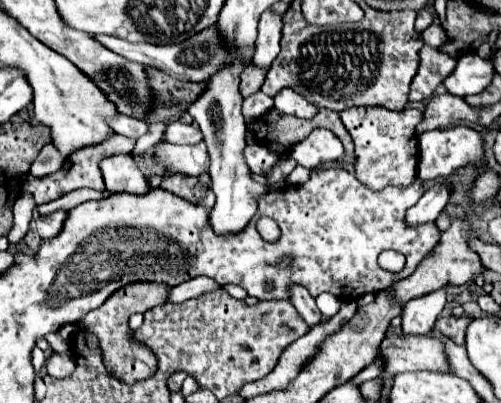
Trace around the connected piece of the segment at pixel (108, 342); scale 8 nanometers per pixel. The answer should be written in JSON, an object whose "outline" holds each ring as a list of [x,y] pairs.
{"outline":[[[131,282],[129,286],[123,286],[123,290],[115,290],[107,298],[105,304],[101,304],[97,310],[89,312],[79,322],[81,330],[97,336],[99,348],[103,354],[103,362],[105,362],[109,374],[113,374],[113,378],[117,378],[125,384],[133,384],[133,382],[143,382],[157,372],[157,356],[145,344],[135,340],[133,330],[129,328],[129,316],[135,312],[143,314],[159,304],[165,304],[169,292],[171,292],[169,286],[161,286],[155,282]]]}

